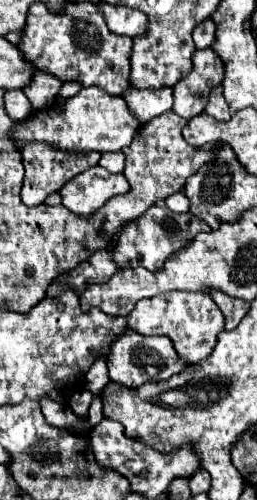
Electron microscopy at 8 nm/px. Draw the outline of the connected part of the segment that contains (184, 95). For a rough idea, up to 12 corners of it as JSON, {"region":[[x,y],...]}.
{"region":[[211,48],[193,54],[193,70],[173,88],[173,112],[205,108],[223,82],[223,62]]}

